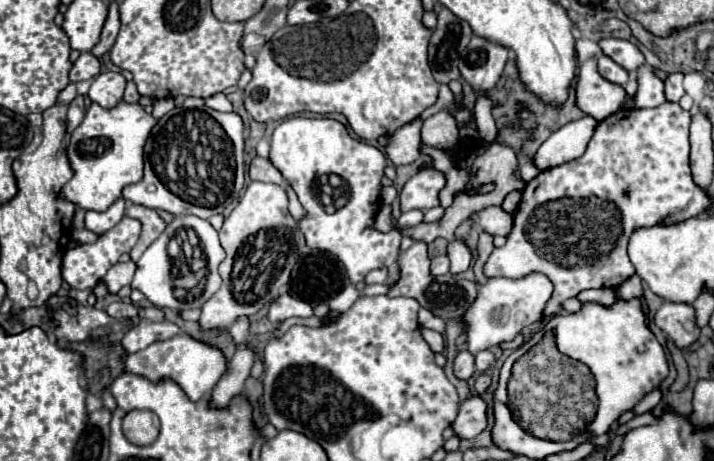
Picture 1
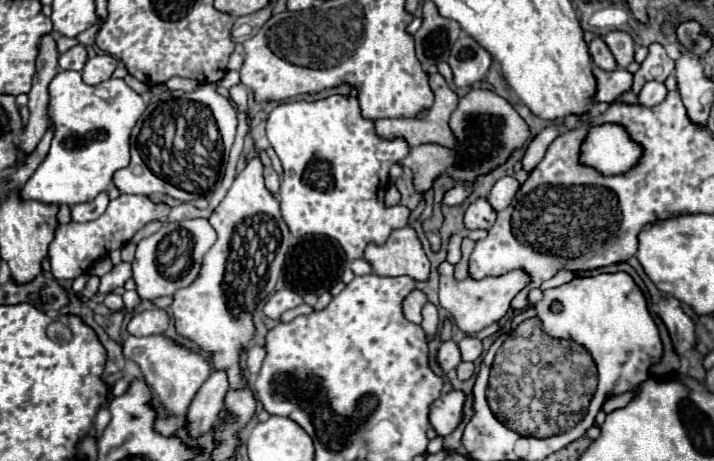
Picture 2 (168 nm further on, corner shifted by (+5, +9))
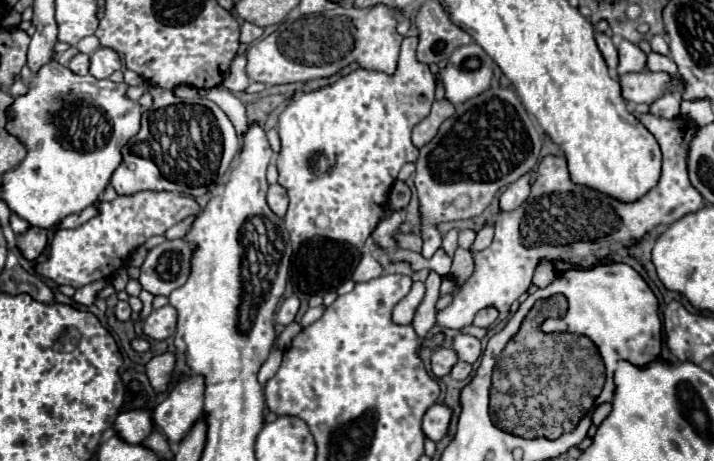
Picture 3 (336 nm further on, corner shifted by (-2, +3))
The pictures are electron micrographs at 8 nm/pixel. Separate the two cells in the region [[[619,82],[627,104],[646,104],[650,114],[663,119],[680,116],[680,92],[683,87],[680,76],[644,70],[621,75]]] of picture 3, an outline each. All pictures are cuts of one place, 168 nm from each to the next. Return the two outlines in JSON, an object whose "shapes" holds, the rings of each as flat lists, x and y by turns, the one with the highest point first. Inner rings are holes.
{"shapes":[[[647,70,621,75,619,82,622,96,629,105,646,104,650,106,667,93,680,93,683,87,682,78,678,75]],[[667,93,651,103,649,113,663,119,676,119,680,116,681,100,680,93]]]}

